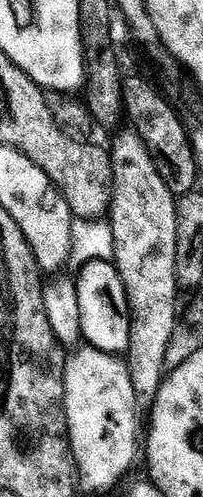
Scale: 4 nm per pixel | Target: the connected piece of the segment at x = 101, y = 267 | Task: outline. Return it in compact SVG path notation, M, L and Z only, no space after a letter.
M94 260L77 272L79 321L81 338L96 350L119 347L123 353L130 348L130 299L126 295L124 281L118 275L113 262Z

